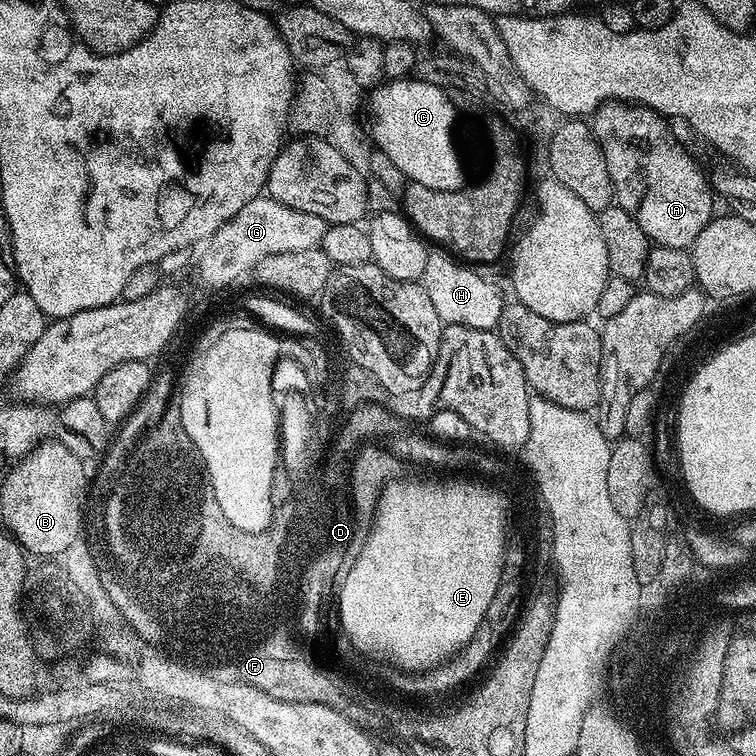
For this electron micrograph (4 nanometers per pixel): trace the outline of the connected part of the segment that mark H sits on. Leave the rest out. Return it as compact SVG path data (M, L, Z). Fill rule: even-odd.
M429 251L422 283L426 294L430 294L430 303L434 305L434 310L438 310L438 318L444 324L461 324L489 330L499 325L506 297L480 272L483 271L461 262L447 251Z

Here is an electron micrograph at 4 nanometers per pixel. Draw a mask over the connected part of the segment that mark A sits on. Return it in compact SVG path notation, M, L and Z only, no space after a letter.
M609 102L590 117L590 127L606 158L615 203L642 226L653 245L691 249L714 218L714 189L692 156L668 129L669 121L643 104Z

